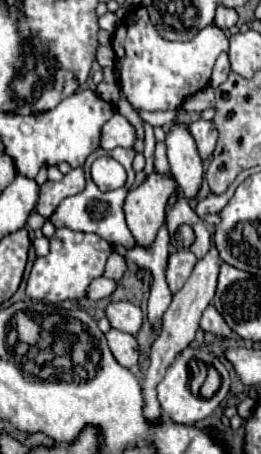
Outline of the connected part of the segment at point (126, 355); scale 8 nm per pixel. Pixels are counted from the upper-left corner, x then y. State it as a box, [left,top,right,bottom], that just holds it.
[105,330,139,368]

